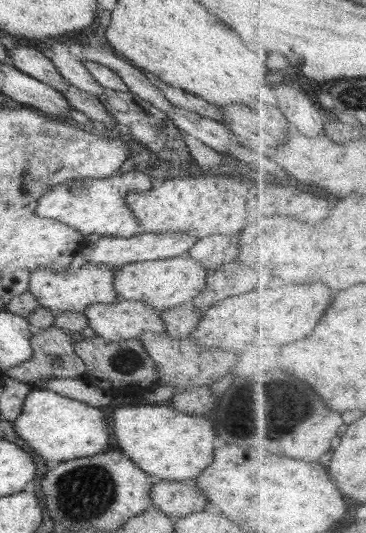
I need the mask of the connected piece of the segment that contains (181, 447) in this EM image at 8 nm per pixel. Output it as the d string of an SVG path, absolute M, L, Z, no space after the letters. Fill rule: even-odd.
M122 404L121 407L116 407L112 411L112 427L110 428L114 431L116 441L118 441L118 450L130 458L144 473L150 474L157 481L191 481L212 463L215 451L214 439L216 439L212 414L208 417L187 415L170 404L140 406Z

